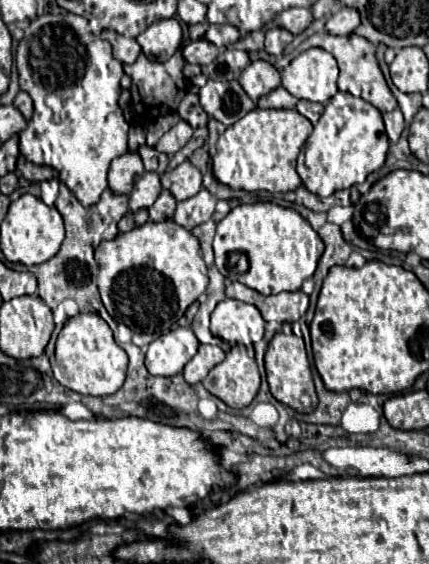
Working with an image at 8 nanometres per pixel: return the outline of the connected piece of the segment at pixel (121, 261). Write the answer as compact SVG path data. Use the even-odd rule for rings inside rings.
M164 220L160 224L146 222L130 232L120 232L114 240L100 242L100 246L96 248L96 262L100 266L98 288L108 314L116 322L126 324L132 332L146 332L146 334L168 332L184 316L186 308L208 286L208 274L206 264L202 260L200 242L196 240L196 236L192 236L190 230L178 226L174 220Z

